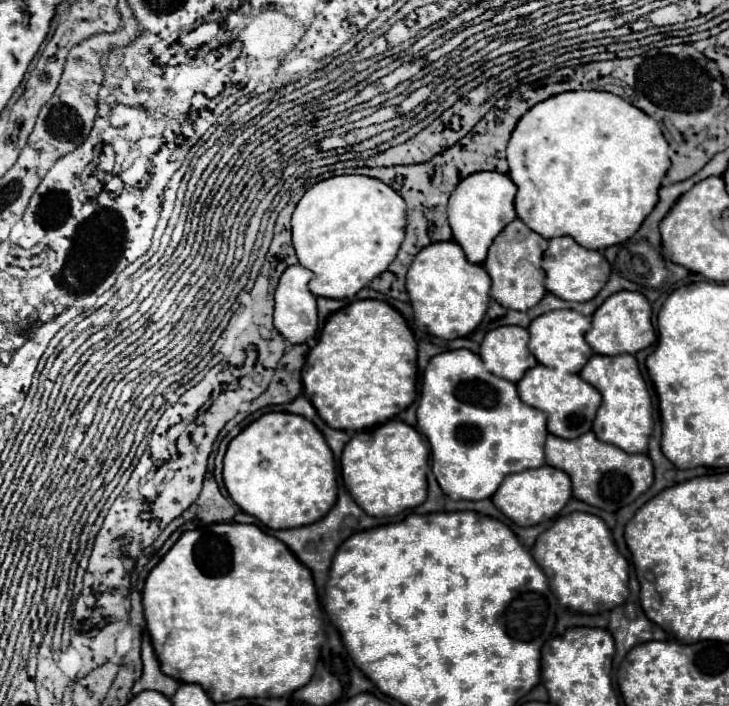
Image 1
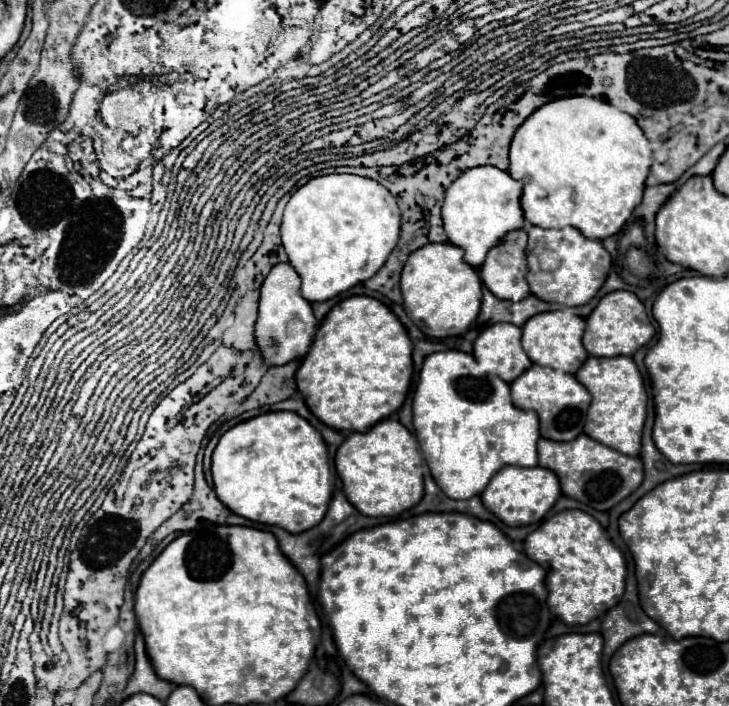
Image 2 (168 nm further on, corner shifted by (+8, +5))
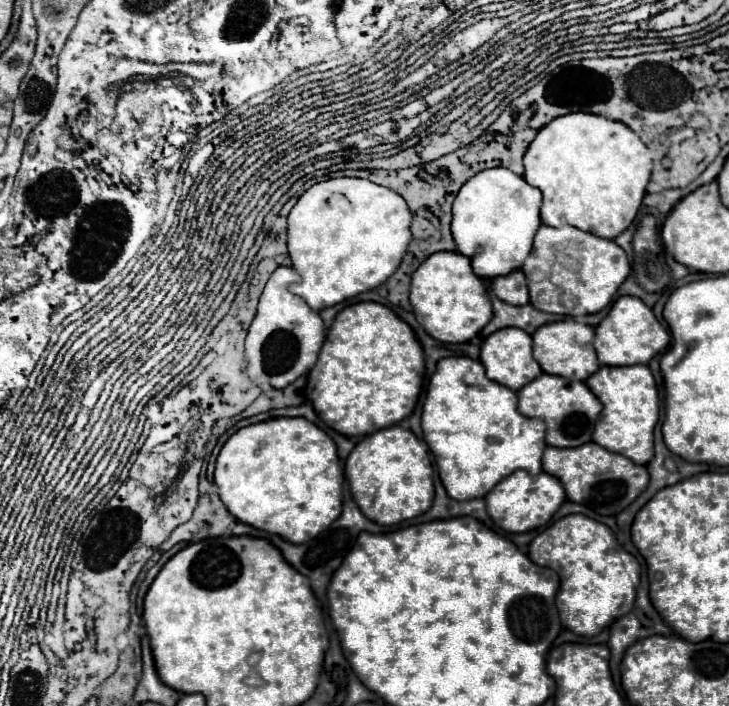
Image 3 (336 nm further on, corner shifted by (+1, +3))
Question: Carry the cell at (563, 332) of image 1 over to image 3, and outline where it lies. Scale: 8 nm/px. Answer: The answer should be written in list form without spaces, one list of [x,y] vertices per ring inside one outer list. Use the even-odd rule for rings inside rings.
[[[566,319],[566,321],[542,325],[542,329],[538,329],[538,333],[532,335],[532,339],[534,339],[534,359],[540,363],[544,373],[586,381],[600,367],[598,357],[592,347],[594,327],[590,327],[586,323],[580,323],[576,319]]]

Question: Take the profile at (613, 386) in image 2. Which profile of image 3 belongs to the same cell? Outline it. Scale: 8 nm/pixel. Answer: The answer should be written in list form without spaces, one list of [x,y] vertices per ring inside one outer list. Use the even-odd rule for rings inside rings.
[[[648,365],[632,367],[600,367],[586,379],[590,391],[604,405],[598,415],[592,441],[606,451],[620,453],[636,465],[646,465],[654,457],[654,427],[658,423],[658,391]]]

